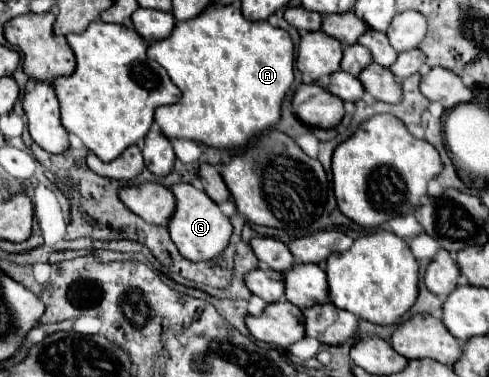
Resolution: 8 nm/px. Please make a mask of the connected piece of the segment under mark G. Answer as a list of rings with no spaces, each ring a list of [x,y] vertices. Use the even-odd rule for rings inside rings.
[[[175,184],[175,186],[171,186],[171,192],[177,198],[177,210],[175,210],[173,218],[169,220],[167,228],[169,228],[171,240],[179,248],[181,256],[191,262],[211,260],[211,258],[219,256],[231,240],[231,234],[233,234],[231,220],[219,210],[219,206],[203,190],[197,190],[191,184]]]

